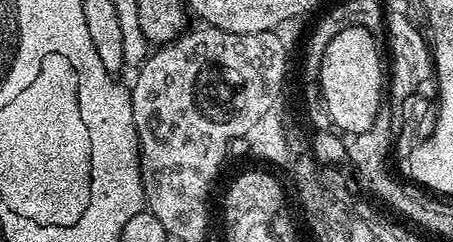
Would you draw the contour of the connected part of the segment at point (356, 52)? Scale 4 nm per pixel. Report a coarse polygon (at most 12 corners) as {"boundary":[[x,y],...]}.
{"boundary":[[342,29],[318,80],[331,126],[363,133],[386,95],[377,36]]}

